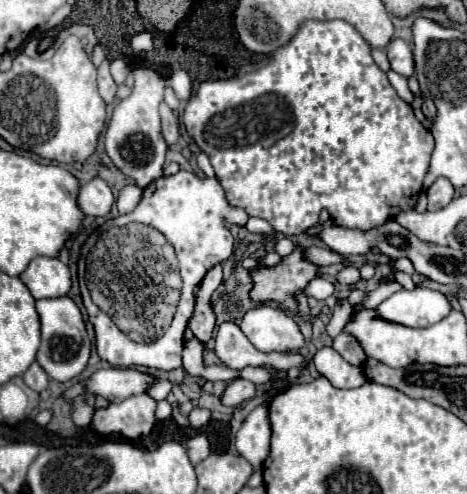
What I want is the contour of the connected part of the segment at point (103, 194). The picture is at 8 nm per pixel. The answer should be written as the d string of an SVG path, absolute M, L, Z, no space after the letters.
M92 178L80 186L76 202L86 216L106 216L110 212L114 196L102 178Z

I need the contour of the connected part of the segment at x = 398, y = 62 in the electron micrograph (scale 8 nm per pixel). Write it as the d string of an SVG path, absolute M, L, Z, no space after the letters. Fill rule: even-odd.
M396 38L388 44L388 60L390 60L390 66L394 72L402 74L404 78L410 78L414 76L414 54L412 54L412 48L408 46L408 42Z

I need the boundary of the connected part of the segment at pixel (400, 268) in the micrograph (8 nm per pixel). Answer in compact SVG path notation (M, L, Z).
M396 258L392 262L392 276L394 272L406 272L406 274L412 274L414 272L414 264L410 258Z

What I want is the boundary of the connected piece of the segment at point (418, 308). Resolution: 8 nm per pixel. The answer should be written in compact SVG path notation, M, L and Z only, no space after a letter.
M418 286L412 292L400 290L376 308L378 318L410 328L426 328L430 324L436 324L448 312L448 298L442 292L424 286Z

